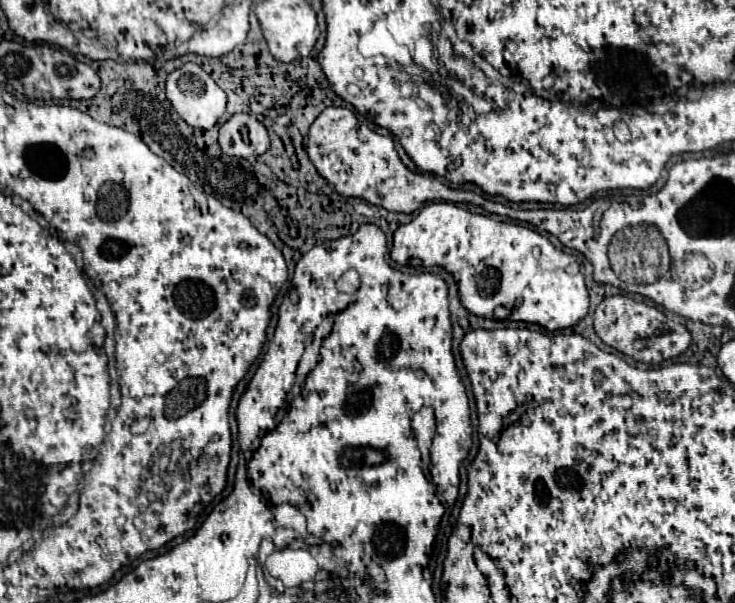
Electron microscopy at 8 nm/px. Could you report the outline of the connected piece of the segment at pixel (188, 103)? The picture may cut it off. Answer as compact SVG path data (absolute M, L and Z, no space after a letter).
M192 62L168 74L166 96L172 102L174 110L180 114L180 118L194 128L204 128L204 130L212 128L226 110L226 92L212 80L210 74L206 74L198 64L192 64Z

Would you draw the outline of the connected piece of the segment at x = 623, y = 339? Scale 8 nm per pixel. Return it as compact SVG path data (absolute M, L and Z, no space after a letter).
M622 294L604 298L596 306L594 330L606 346L620 350L628 356L634 356L636 360L646 364L660 364L664 360L676 358L682 352L686 352L692 342L692 336L684 324L676 324L668 320L658 308L644 302L636 302L630 296L622 296Z

